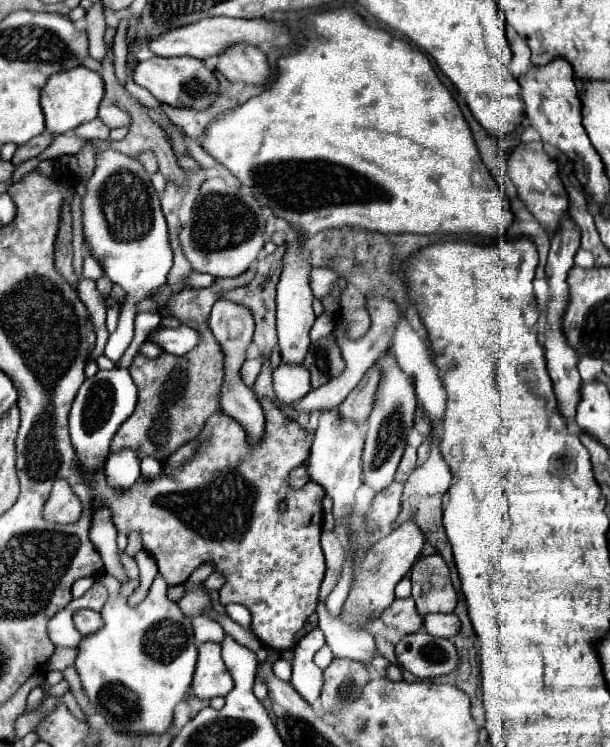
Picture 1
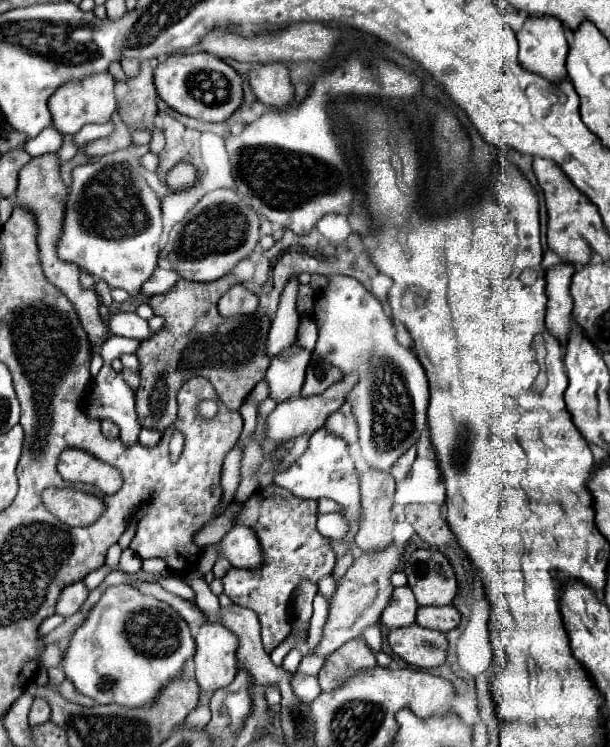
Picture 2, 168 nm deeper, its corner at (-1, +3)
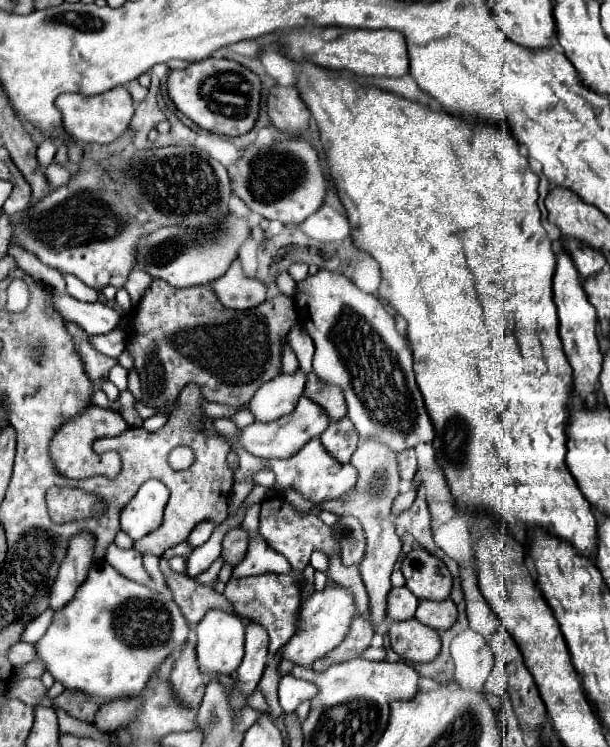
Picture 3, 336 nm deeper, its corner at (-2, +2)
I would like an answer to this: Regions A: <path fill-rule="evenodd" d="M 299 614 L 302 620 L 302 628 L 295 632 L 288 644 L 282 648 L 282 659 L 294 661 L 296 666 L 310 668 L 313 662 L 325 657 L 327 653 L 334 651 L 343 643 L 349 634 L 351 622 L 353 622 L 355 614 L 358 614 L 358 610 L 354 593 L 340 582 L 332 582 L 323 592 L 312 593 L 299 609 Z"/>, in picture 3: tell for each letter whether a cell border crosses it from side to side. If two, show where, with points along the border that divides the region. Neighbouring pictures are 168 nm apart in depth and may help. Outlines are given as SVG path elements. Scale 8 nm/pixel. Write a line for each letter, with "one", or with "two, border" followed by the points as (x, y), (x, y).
A: one

